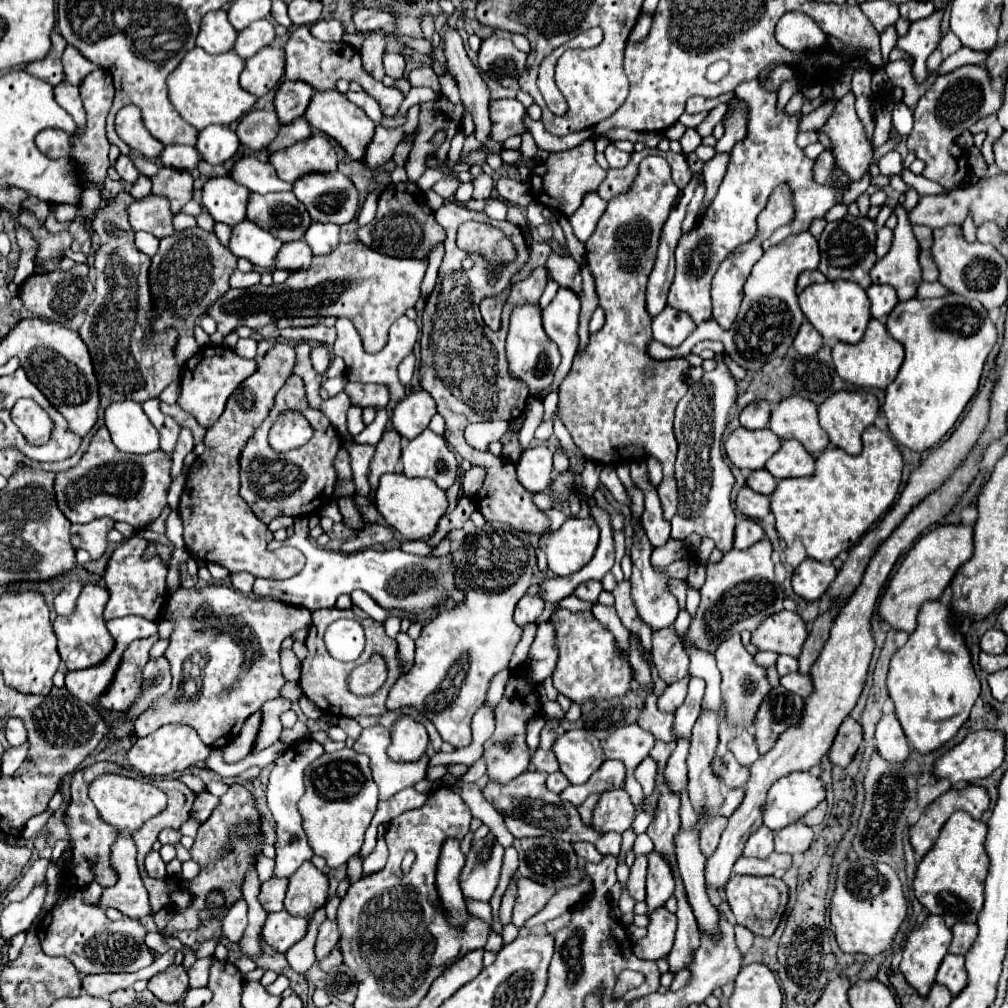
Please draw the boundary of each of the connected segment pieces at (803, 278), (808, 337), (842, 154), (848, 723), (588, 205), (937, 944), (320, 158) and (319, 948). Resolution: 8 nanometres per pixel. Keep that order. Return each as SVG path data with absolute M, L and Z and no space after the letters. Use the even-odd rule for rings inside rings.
M805 270L799 274L799 280L797 280L797 292L801 292L805 286L813 284L813 282L825 282L827 278L819 272L819 270Z
M805 320L793 340L793 348L801 354L801 356L813 356L823 344L823 338L819 332L815 332L815 328Z
M849 92L836 103L822 130L835 146L837 164L849 174L851 182L859 180L871 164L873 148L865 126L857 116L853 92Z
M851 716L845 718L839 732L837 732L837 736L835 736L835 742L829 750L829 760L835 766L847 766L853 760L861 740L863 740L861 724L857 720L853 720Z
M597 192L587 194L587 200L583 200L583 206L569 218L577 240L587 242L587 238L593 234L593 230L597 226L597 220L605 212L605 206L607 206L607 202L603 202Z
M927 916L921 928L907 938L899 972L919 996L927 996L935 984L937 968L941 966L949 944L951 930L943 924L941 916Z
M317 134L269 154L269 164L275 166L281 180L291 182L303 174L337 170L337 154L327 136Z
M325 920L321 926L319 926L319 936L317 936L317 944L315 944L315 954L317 958L325 958L331 948L339 942L339 928L337 928L337 922L335 920Z

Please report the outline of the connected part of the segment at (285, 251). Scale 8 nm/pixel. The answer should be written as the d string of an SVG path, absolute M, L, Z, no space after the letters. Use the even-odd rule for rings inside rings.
M297 240L297 242L285 242L277 256L275 256L275 268L281 268L281 270L289 270L289 272L295 272L295 270L305 270L309 268L311 264L311 248L303 242L303 240Z

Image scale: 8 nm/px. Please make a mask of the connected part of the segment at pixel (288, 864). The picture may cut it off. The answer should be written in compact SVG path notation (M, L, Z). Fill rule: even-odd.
M301 740L297 744L291 744L285 754L281 758L275 760L275 766L269 774L269 784L267 784L267 802L269 802L269 810L273 812L275 818L275 834L277 834L277 842L275 842L275 868L273 868L273 878L289 878L301 864L305 858L313 856L313 848L309 846L309 838L301 826L301 816L297 812L297 800L303 796L305 786L303 786L303 770L307 768L307 764L323 754L323 746L315 740Z

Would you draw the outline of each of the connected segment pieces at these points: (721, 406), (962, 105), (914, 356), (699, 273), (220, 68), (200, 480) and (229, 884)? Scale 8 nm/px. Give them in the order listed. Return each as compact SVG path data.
M717 354L717 368L703 374L699 384L693 384L675 410L675 436L679 454L675 464L675 478L679 484L679 510L671 520L671 538L685 538L691 532L709 536L725 554L733 550L737 516L731 508L729 494L733 488L733 474L721 454L721 438L727 428L727 414L735 404L735 378Z
M965 66L957 68L947 76L937 78L915 106L915 126L907 138L907 148L915 152L919 160L925 162L923 176L939 182L943 188L953 190L961 186L967 178L967 160L965 152L955 144L955 140L969 130L977 120L997 112L1001 108L1001 94L993 92L989 74L983 66Z
M959 294L899 302L887 318L887 330L903 344L905 362L885 390L883 414L899 446L925 452L953 428L977 392L985 360L997 342L997 332L987 310L977 300L967 300Z
M743 82L737 86L735 96L739 102L747 108L747 136L733 146L731 158L727 164L725 178L719 186L719 192L703 218L699 220L699 226L691 232L683 234L675 258L677 258L677 272L675 280L669 290L669 304L675 308L681 308L689 312L689 316L701 324L713 318L709 288L711 278L715 276L719 264L741 244L747 244L753 240L757 232L757 216L767 206L771 192L779 184L787 184L793 194L793 206L795 206L795 218L791 224L779 228L769 240L763 242L763 250L771 248L773 244L781 242L783 238L803 232L809 228L813 218L823 218L825 212L837 204L837 188L831 188L827 184L819 184L813 178L813 166L815 160L807 158L805 152L795 144L797 136L797 116L785 116L785 112L775 110L777 94L765 92L761 84L755 82Z
M195 46L193 52L187 52L181 64L167 78L169 100L181 118L197 130L203 130L211 124L231 124L233 120L245 116L257 100L253 94L245 92L239 86L239 74L243 66L245 60L239 58L233 50L213 56Z
M277 342L269 352L257 360L259 368L239 384L229 396L225 412L205 434L205 452L197 456L187 472L185 490L179 502L179 516L185 526L185 544L189 554L201 562L215 562L225 566L229 572L251 572L253 576L287 578L301 570L305 556L297 548L283 546L275 551L267 550L273 534L271 530L253 516L253 510L239 496L239 454L245 442L253 436L259 424L265 420L273 406L277 390L285 384L293 370L295 350L285 342Z
M233 784L225 796L221 796L221 804L213 810L211 818L199 826L195 844L191 846L189 854L191 860L195 860L201 870L191 880L189 892L193 894L193 910L199 910L205 906L205 896L211 890L221 890L225 894L225 908L219 912L225 914L227 906L237 902L241 898L241 882L249 868L255 866L255 854L263 850L263 838L259 832L259 812L253 804L253 796L245 786Z

